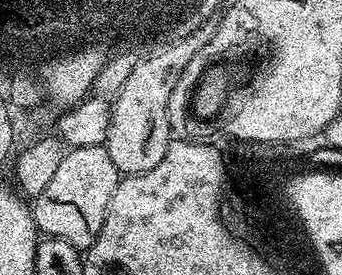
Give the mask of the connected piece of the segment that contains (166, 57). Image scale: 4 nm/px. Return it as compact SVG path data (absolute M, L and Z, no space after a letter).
M207 30L198 38L186 37L185 41L173 41L172 45L161 46L161 49L153 51L149 58L137 66L132 76L125 80L112 99L104 145L118 175L142 174L155 168L155 164L163 160L171 141L169 101L175 88L175 80L179 80L191 56L195 56L198 48L202 47L212 34Z

